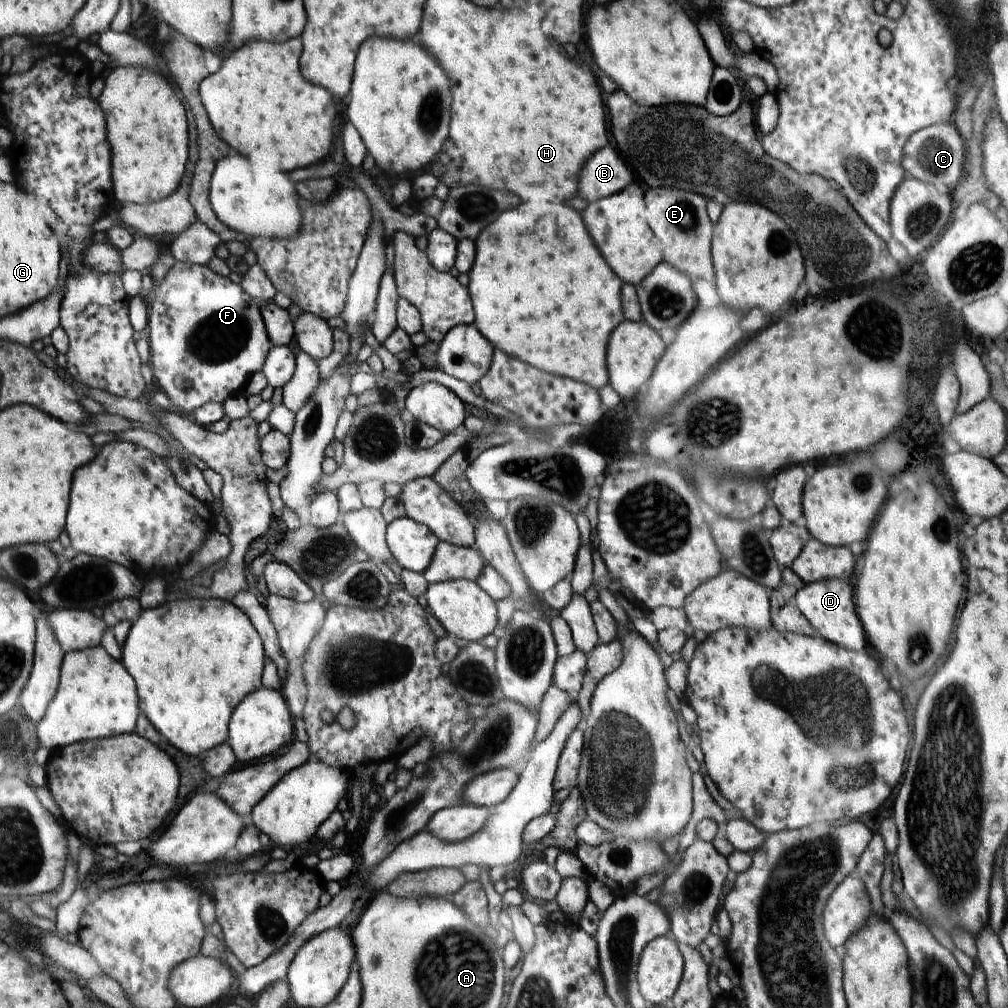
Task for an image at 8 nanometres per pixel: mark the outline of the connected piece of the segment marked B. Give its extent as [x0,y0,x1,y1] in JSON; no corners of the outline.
[576,146,635,202]

